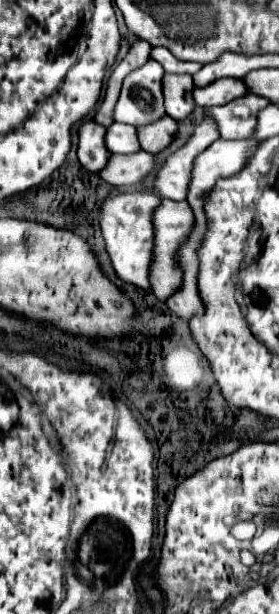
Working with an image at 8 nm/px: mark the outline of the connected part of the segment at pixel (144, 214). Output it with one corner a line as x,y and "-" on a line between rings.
119,193
107,199
99,213
101,231
105,237
107,253
113,261
115,273
125,283
149,289
149,269
153,261
153,211
159,207
161,197
155,193

